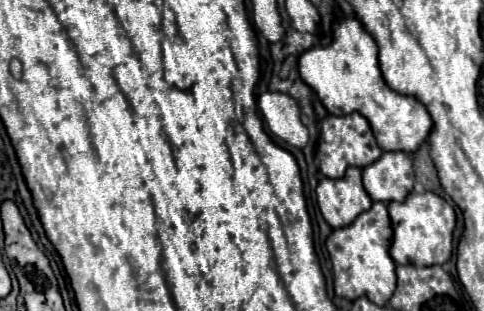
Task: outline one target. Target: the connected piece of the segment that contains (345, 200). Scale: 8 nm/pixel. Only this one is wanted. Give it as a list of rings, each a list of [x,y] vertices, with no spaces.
[[[351,166],[343,178],[339,180],[331,180],[331,178],[323,178],[317,186],[317,204],[321,208],[321,214],[323,218],[329,222],[331,228],[345,228],[349,226],[361,212],[369,210],[371,208],[371,198],[369,194],[363,190],[363,184],[361,184],[361,168],[355,168]]]

